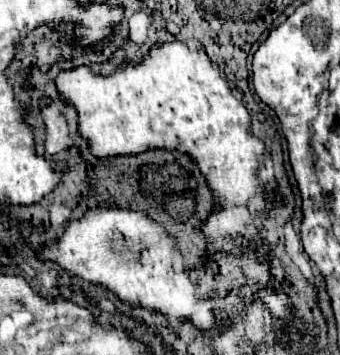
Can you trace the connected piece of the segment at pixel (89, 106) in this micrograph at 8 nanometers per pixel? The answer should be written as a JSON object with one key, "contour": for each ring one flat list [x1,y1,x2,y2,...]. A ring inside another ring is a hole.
{"contour":[[174,41,174,43,162,43,154,45,146,59,134,67,124,65,118,67,116,73,102,77,94,75,88,67,78,67,72,71,62,71,56,79,58,91,72,103,80,115,80,133,92,143,92,153,96,157,114,157,118,153,140,153,146,149,166,147,166,149,180,149,184,153,190,153,196,163,200,165,202,173,206,175,206,181,210,189,216,193,216,203,222,207,220,213,210,215,204,221,204,233,208,239,208,251,228,251,236,253,238,249,246,249,250,243,256,245,258,251,268,255,272,275,282,281,284,271,276,259,272,259,272,245,258,237,258,231,264,223,264,217,260,213,248,211,248,199,260,185,260,177,256,173,256,165,260,163,264,155,264,143,248,133,250,129,250,115,246,107,230,93,228,83,222,79,220,69,210,61,206,51,200,47,198,41],[234,235,242,235,242,247,234,241]]}

